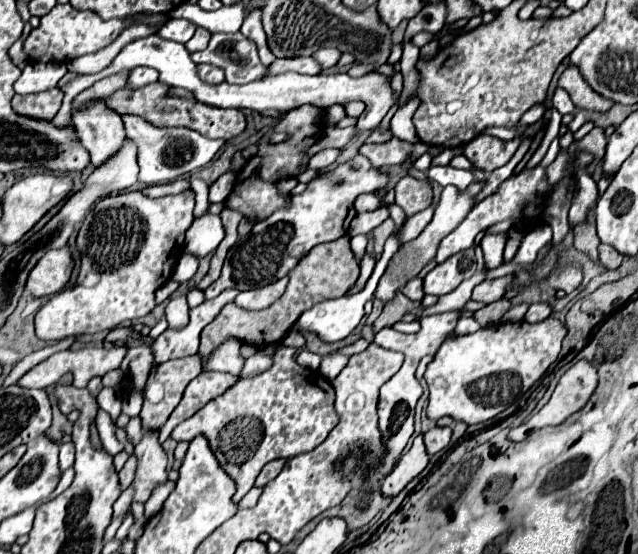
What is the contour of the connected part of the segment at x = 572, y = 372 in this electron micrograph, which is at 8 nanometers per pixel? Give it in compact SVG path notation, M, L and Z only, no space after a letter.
M578 360L560 378L560 382L558 382L552 398L548 400L548 404L538 414L534 414L528 422L510 430L508 438L514 442L520 442L532 430L562 424L570 414L574 414L586 406L586 402L594 394L596 386L598 386L596 366L588 360Z

